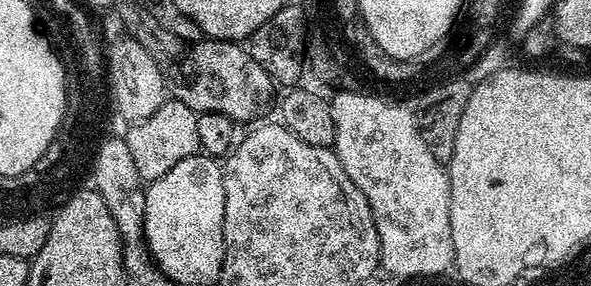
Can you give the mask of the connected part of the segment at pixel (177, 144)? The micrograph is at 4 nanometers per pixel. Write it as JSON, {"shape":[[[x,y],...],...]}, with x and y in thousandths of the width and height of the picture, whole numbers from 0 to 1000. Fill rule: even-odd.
{"shape":[[[283,350],[257,392],[242,427],[228,427],[218,444],[220,458],[210,469],[217,503],[217,531],[223,538],[223,559],[230,573],[230,601],[249,640],[262,636],[284,587],[305,573],[318,545],[337,535],[338,458],[332,451],[335,399],[325,378],[296,350]]]}

